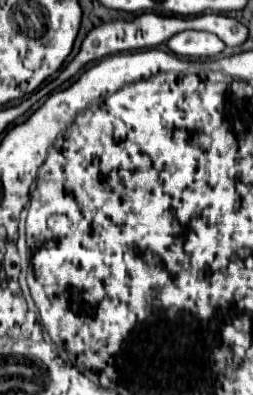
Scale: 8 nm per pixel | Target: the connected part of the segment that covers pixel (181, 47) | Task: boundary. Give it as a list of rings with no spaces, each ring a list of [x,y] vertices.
[[[188,30],[188,32],[178,32],[172,36],[172,40],[166,42],[166,46],[178,54],[178,56],[188,56],[188,58],[204,58],[204,56],[216,56],[224,50],[224,44],[218,36],[210,32],[198,32],[198,30]]]

